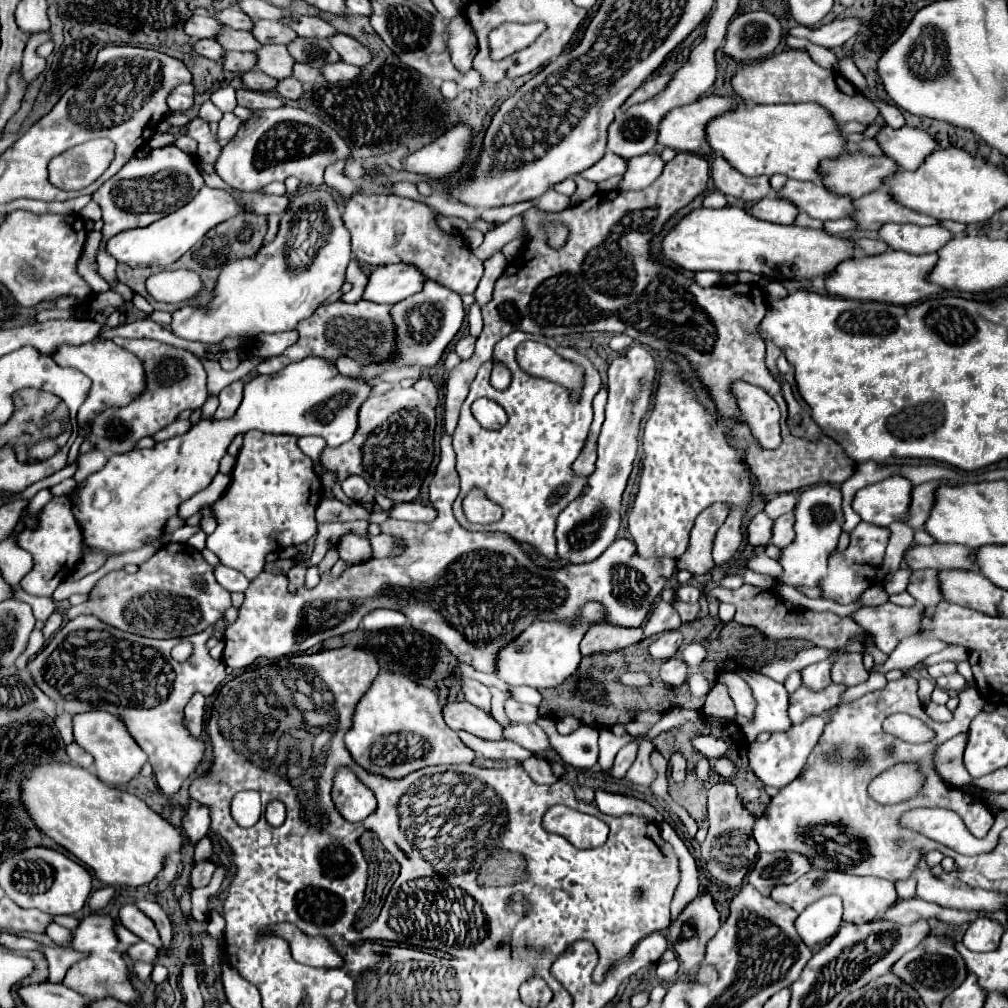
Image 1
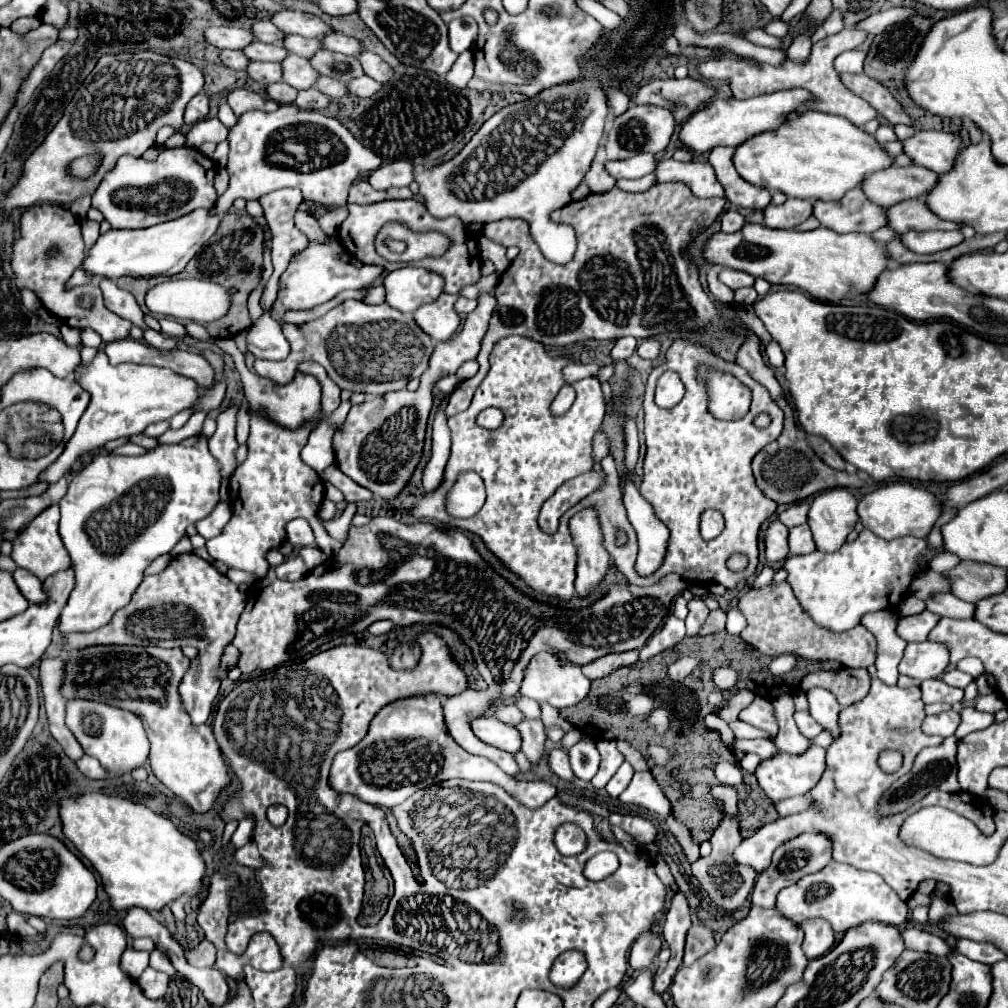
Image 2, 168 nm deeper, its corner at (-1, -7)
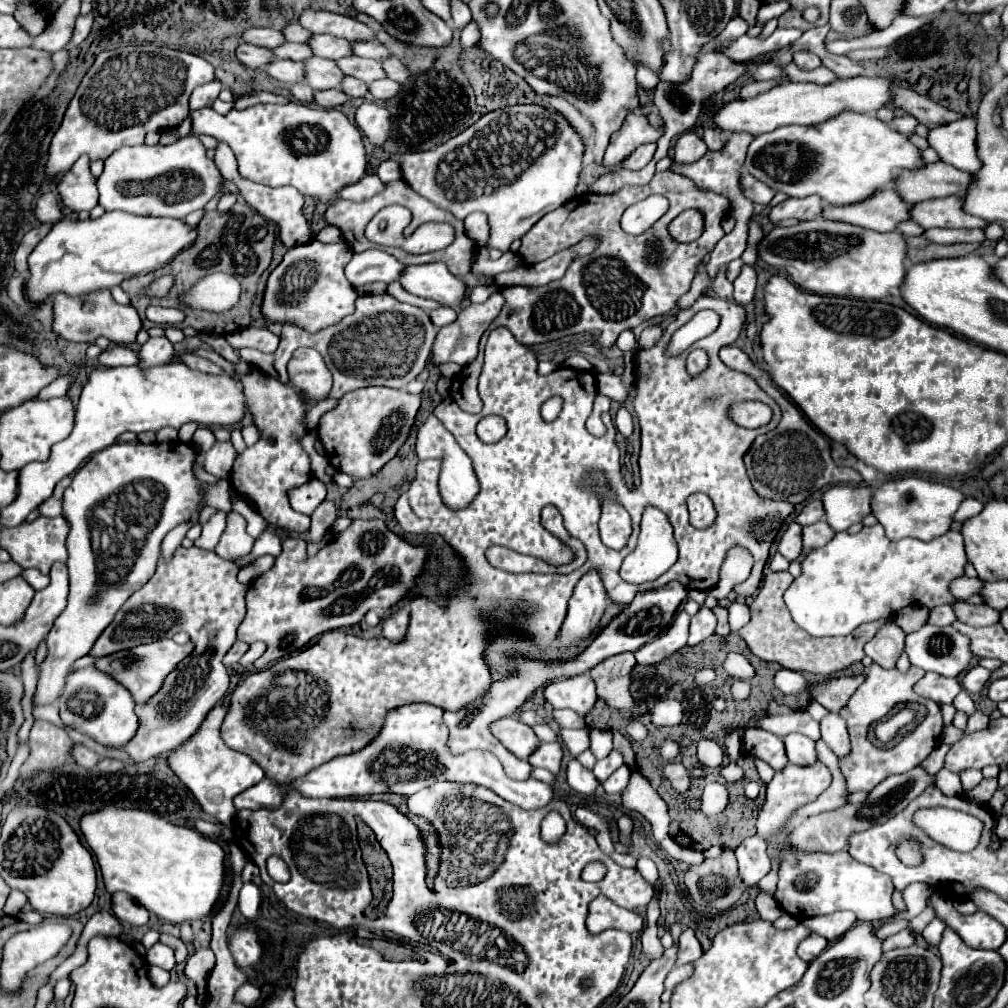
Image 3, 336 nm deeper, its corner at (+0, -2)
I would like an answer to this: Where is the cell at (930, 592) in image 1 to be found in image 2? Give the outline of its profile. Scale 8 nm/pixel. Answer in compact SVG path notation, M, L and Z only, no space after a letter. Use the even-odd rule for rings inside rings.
M934 595L926 601L926 609L932 613L938 613L940 617L952 617L952 619L972 619L976 613L976 605L966 603L958 599L956 595Z

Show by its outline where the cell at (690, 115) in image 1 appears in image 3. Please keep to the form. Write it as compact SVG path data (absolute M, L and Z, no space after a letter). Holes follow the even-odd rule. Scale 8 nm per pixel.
M855 76L847 80L835 80L831 84L809 84L809 82L785 82L779 84L755 98L735 98L727 104L715 108L709 116L711 126L721 132L747 132L747 134L763 134L769 130L777 130L779 126L799 124L799 126L813 126L821 124L827 118L837 116L843 110L853 112L867 112L883 108L891 98L891 86L895 82L889 78L877 76Z

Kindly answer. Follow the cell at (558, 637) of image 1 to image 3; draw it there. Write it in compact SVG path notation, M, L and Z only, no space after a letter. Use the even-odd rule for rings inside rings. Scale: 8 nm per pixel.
M579 674L563 682L547 684L543 688L543 696L553 708L571 708L577 714L585 716L597 700L593 684L595 682L589 674Z

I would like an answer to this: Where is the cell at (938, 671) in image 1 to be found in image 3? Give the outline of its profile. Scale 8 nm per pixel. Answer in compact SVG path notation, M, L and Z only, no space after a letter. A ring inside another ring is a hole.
M973 666L973 668L969 668L969 670L963 674L961 684L963 684L963 688L965 688L969 694L975 694L975 692L979 692L981 686L987 682L989 674L991 674L991 672L985 670L985 668L981 668L981 666Z

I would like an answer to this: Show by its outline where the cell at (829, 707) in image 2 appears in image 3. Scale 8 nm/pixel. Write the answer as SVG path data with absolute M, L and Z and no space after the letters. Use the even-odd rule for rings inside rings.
M829 712L819 724L821 724L821 738L827 742L827 746L839 758L849 754L849 734L843 718L837 712Z

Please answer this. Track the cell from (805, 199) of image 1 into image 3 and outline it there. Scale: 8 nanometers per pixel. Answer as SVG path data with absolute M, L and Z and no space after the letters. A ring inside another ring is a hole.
M887 186L877 190L867 202L855 202L853 206L823 206L823 218L835 222L847 222L855 226L863 226L875 232L891 232L897 222L909 220L909 204L905 204L897 192Z

